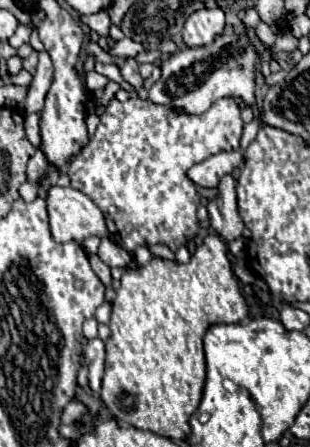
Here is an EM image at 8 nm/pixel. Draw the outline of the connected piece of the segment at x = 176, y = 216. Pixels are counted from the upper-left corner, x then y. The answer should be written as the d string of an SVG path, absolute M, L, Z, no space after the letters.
M139 96L129 98L125 102L113 98L105 114L101 116L95 136L69 162L67 174L71 178L71 186L87 194L103 212L109 238L119 246L123 246L129 254L133 254L135 248L141 244L149 246L157 242L167 244L175 252L179 246L187 244L187 240L199 232L197 206L201 196L197 192L197 186L193 186L193 182L185 178L185 170L189 170L197 162L207 160L209 156L221 150L239 148L241 132L243 132L243 120L239 116L239 106L233 98L217 100L201 116L177 114L165 106L157 106L149 100L141 100Z

